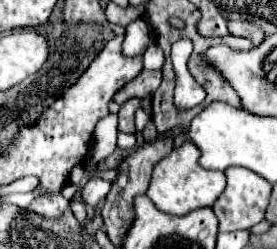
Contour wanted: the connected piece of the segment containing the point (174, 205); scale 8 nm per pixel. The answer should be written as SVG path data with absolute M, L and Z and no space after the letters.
M184 143L180 147L174 147L164 157L164 161L158 161L158 165L154 165L146 197L154 203L154 207L162 209L162 213L186 215L200 207L212 207L212 203L224 191L224 187L226 187L224 173L202 169L198 165L198 155L200 153L192 143Z

